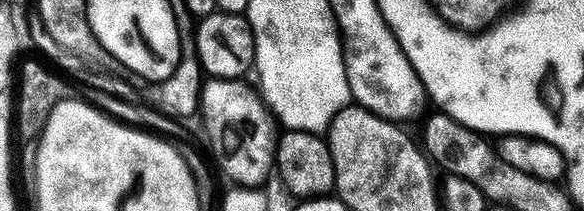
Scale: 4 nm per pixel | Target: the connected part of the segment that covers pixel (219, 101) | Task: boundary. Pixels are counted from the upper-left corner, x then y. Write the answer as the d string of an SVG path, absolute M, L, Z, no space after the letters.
M208 78L202 84L201 112L206 127L205 139L211 142L211 151L215 154L220 169L232 179L232 184L240 188L259 189L268 182L275 165L277 123L273 118L272 108L264 102L262 94L252 84L251 87L243 79Z

